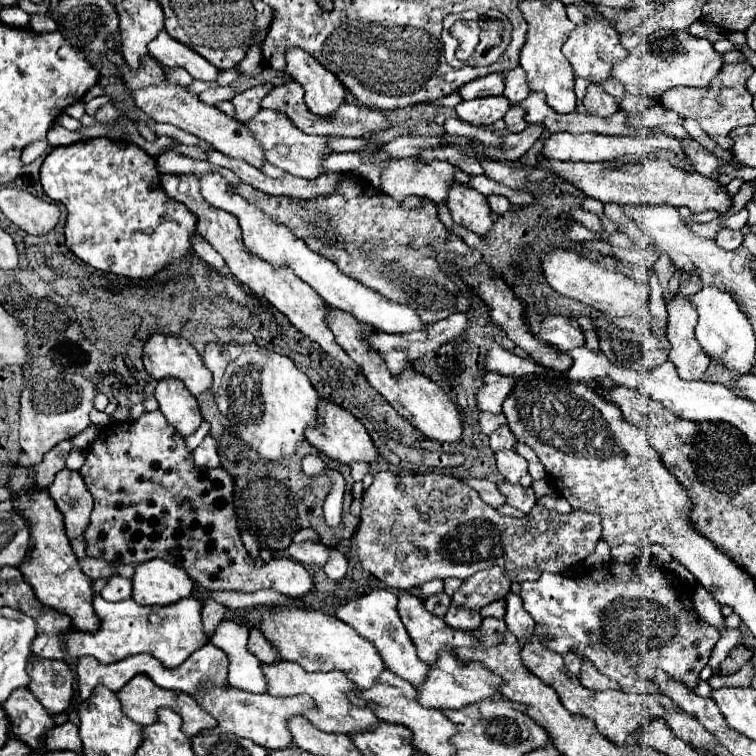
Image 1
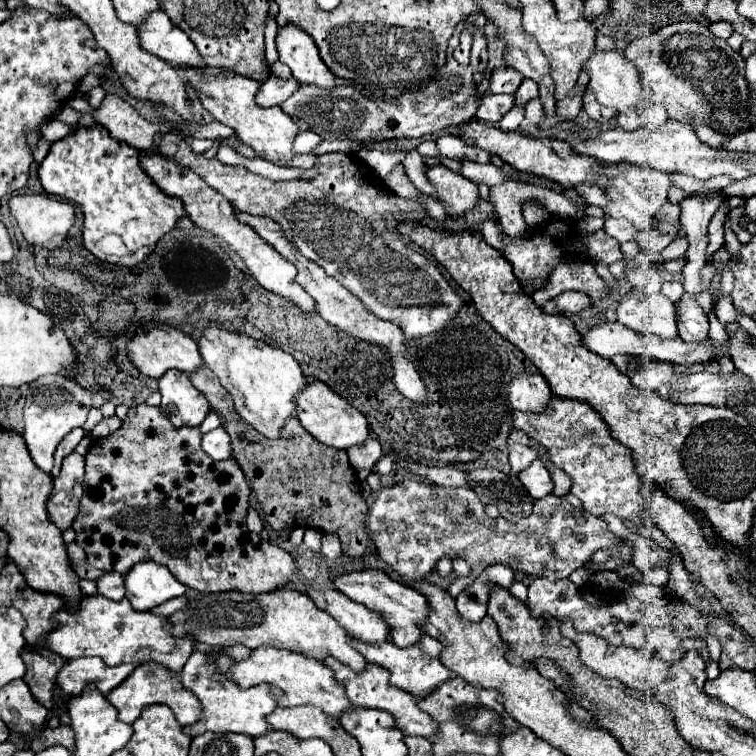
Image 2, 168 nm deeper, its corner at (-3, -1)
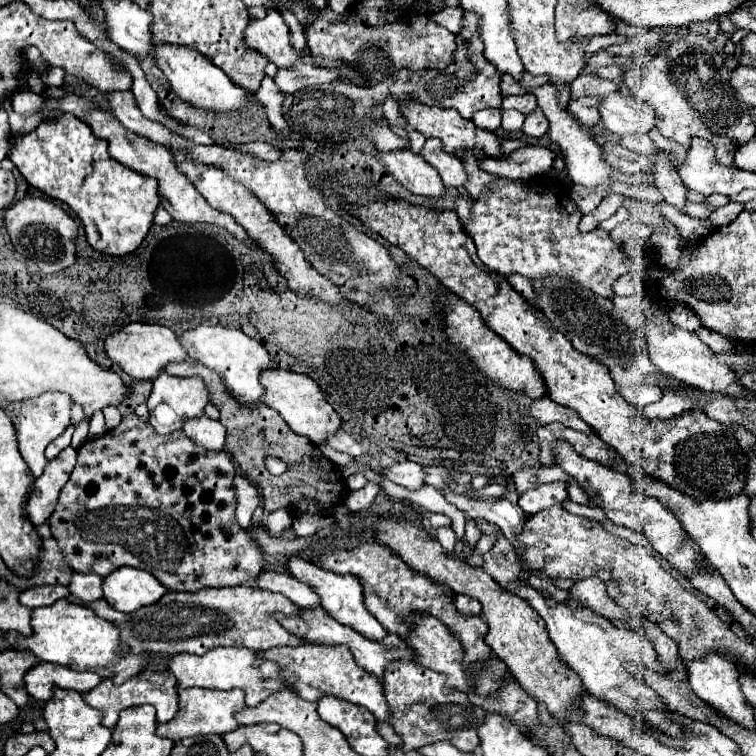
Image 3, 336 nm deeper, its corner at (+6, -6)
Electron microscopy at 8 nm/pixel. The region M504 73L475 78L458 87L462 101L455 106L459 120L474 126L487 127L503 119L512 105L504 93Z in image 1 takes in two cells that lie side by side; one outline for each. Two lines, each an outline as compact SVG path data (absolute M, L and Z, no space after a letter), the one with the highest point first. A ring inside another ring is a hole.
M493 73L475 78L469 83L458 87L457 94L462 99L474 99L490 95L503 95L504 73Z
M490 95L474 99L462 99L455 106L459 120L474 126L487 127L503 119L512 103L504 95Z

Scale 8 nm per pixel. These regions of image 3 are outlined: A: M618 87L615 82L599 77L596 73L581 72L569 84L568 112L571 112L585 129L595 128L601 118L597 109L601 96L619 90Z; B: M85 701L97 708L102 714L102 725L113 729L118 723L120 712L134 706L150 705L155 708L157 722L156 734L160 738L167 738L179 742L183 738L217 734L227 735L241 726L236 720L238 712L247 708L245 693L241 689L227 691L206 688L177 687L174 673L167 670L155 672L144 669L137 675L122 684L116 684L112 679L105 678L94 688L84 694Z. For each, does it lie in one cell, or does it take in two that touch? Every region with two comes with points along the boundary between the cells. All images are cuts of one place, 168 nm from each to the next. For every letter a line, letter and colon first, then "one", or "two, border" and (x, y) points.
A: two, border (600, 97), (585, 96), (569, 101)
B: two, border (177, 687), (177, 711), (172, 719), (159, 723)

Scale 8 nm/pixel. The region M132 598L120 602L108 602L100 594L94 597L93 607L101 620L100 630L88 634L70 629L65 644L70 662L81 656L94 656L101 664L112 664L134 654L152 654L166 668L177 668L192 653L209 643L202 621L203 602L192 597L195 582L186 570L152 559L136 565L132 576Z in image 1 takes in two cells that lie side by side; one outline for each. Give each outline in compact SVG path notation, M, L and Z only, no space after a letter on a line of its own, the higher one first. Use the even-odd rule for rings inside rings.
M152 559L136 565L132 576L132 599L142 606L166 606L189 598L195 591L195 582L186 570Z
M98 594L93 607L101 620L100 630L88 634L71 628L66 634L66 651L72 663L81 656L94 656L101 664L112 664L134 654L147 653L172 669L180 666L204 643L209 643L202 621L203 602L192 595L166 606L142 606L132 598L108 602Z

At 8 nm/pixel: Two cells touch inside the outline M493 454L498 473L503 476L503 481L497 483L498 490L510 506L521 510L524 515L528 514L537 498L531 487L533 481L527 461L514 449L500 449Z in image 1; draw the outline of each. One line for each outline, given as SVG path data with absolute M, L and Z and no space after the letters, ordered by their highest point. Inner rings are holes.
M500 449L493 451L498 473L503 476L503 481L518 484L526 488L531 487L532 478L529 474L528 463L517 454L514 449Z
M501 481L497 483L497 488L505 496L506 502L521 510L524 515L532 511L534 502L537 500L532 487L526 488L511 482Z

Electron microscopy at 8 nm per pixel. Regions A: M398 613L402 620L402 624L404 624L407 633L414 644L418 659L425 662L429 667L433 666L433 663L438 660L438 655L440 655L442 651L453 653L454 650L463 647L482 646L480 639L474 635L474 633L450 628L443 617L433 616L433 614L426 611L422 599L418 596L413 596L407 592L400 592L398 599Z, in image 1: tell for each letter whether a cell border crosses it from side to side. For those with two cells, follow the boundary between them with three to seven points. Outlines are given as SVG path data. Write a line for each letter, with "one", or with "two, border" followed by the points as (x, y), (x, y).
A: one

